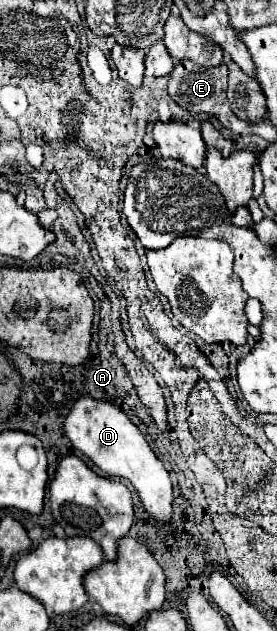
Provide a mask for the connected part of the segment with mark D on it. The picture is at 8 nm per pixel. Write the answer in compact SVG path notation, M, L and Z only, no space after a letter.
M91 396L79 398L65 418L65 434L73 448L83 452L105 476L125 478L137 490L143 508L159 522L169 524L173 514L173 486L169 472L153 454L139 428L111 402L93 400Z

